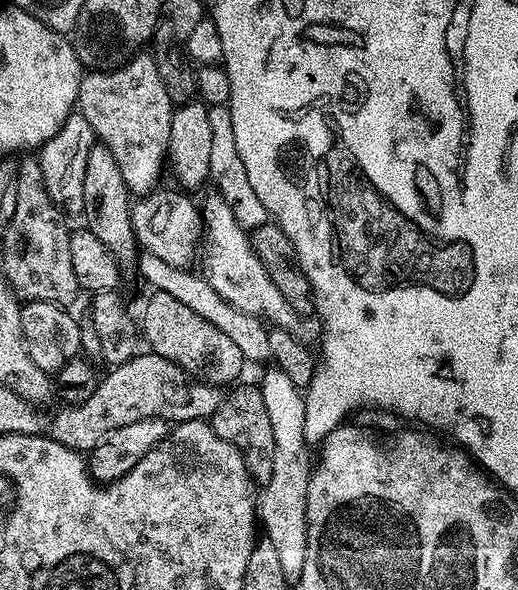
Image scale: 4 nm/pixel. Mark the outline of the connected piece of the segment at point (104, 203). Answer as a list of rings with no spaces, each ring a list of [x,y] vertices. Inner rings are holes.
[[[100,141],[95,142],[87,154],[87,169],[84,170],[84,226],[107,249],[117,257],[118,264],[132,264],[139,248],[137,238],[131,225],[131,192],[123,181],[123,173],[119,173],[119,165],[115,165],[115,157],[111,157],[111,149],[107,149]]]

